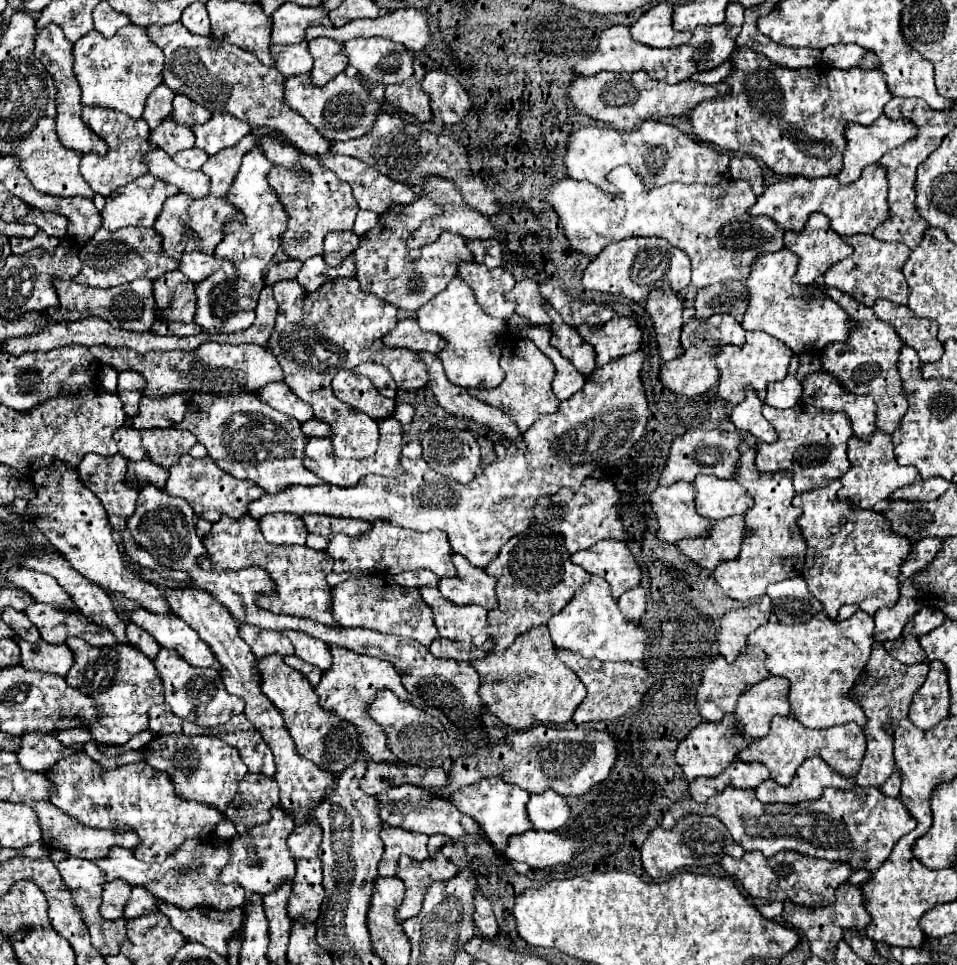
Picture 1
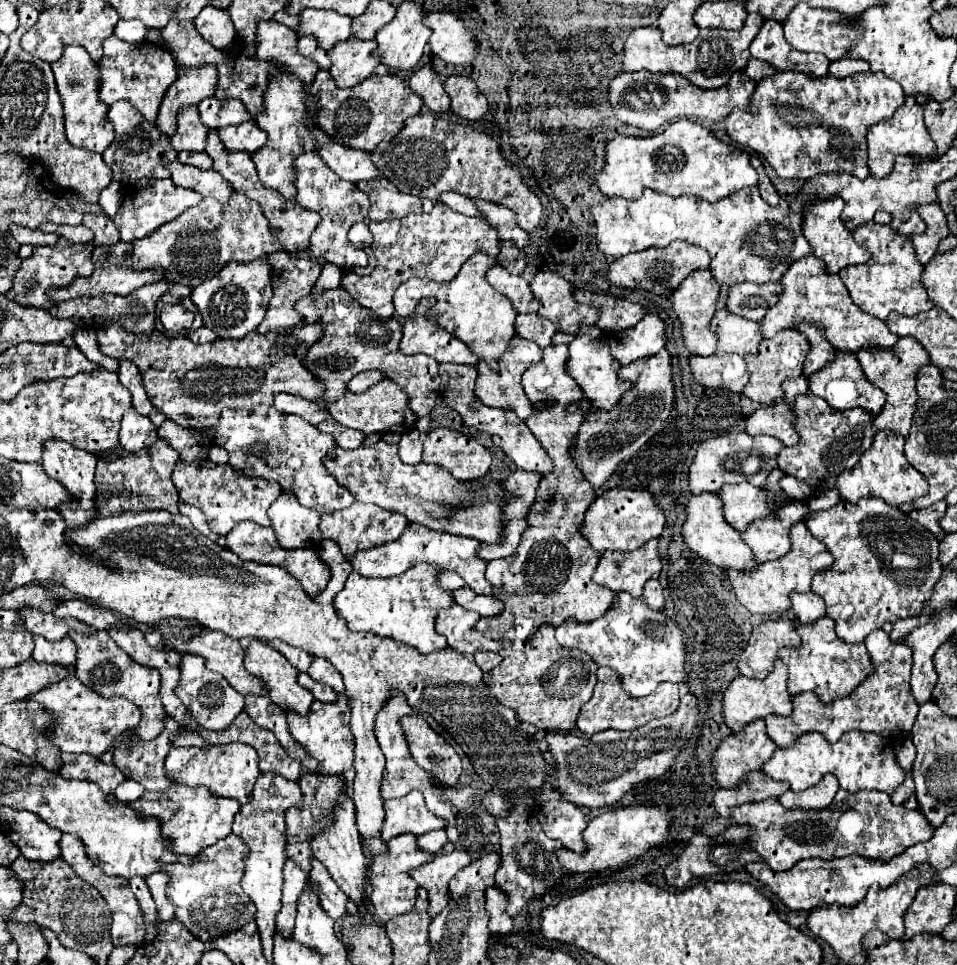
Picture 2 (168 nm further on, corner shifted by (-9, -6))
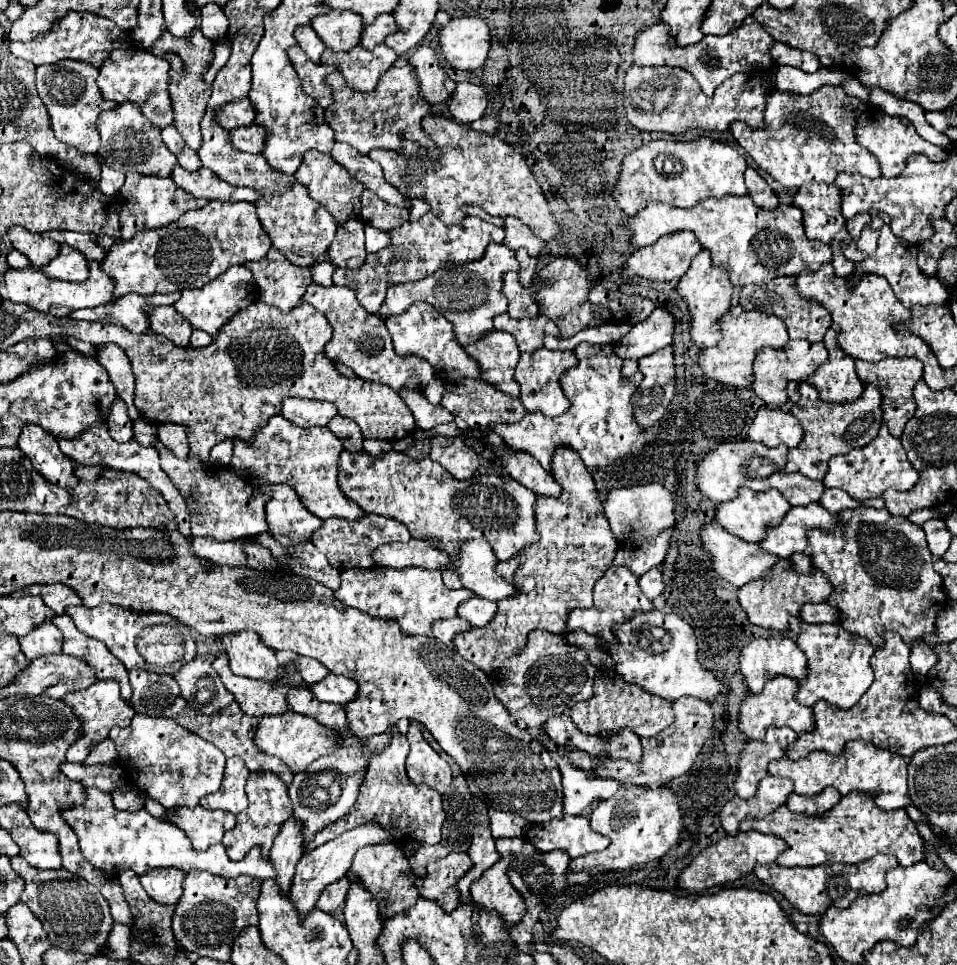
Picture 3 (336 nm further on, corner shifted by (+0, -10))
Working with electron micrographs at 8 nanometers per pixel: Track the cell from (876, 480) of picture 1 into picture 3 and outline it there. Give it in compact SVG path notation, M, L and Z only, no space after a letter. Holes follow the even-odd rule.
M886 426L880 428L878 436L868 446L864 446L860 450L850 450L844 456L842 454L832 456L828 462L828 472L824 476L826 488L842 488L856 500L882 496L884 490L888 490L888 488L904 492L904 490L914 488L916 482L918 482L918 472L908 462L900 438L892 436Z

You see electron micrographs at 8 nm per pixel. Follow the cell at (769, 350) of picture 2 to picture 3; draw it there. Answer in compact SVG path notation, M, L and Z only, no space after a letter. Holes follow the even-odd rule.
M790 340L784 350L762 350L754 362L754 384L752 390L766 404L782 406L788 402L786 386L788 382L804 382L818 366L828 362L828 352L824 342L806 342L806 340Z

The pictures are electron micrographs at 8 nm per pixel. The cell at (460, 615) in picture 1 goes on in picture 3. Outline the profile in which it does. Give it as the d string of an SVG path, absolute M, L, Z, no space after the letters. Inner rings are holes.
M452 618L452 620L436 620L434 624L432 624L432 632L434 632L434 636L438 638L438 640L442 640L448 648L454 648L454 634L458 634L458 632L466 632L466 630L470 630L472 626L470 626L470 622L464 622L462 618Z

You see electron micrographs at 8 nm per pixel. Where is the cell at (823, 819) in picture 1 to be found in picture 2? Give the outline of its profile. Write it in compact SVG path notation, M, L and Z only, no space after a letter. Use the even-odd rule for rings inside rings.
M839 790L835 794L831 806L825 808L825 810L807 810L807 808L785 810L775 798L735 806L735 808L731 808L729 818L721 818L721 816L709 818L701 826L701 834L713 836L713 834L725 830L729 824L747 824L751 828L751 832L749 832L751 850L755 850L775 872L789 870L789 866L793 866L795 862L805 860L805 858L833 860L833 858L843 858L843 856L857 854L857 856L863 856L863 858L889 862L893 856L901 854L905 848L909 848L909 846L913 846L917 842L925 842L925 840L929 840L933 836L933 828L929 826L927 818L919 810L907 810L905 806L895 806L891 802L889 794L885 794L885 792L869 792L869 790L861 790L861 792Z

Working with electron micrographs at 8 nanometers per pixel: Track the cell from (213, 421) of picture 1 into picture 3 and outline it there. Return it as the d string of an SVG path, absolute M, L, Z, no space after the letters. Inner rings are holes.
M276 414L256 438L248 442L234 442L234 458L232 466L242 472L242 478L252 486L264 484L288 484L300 494L300 500L312 514L318 518L344 518L344 520L360 520L364 518L364 510L346 498L346 494L338 486L338 456L344 450L340 438L336 438L326 426L324 428L300 428L294 422L288 422L282 414Z

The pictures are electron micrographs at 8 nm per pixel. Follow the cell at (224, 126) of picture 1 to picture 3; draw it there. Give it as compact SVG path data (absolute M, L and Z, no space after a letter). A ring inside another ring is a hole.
M256 124L236 128L236 130L230 130L230 140L232 140L232 146L236 146L242 152L260 154L266 146L266 130Z

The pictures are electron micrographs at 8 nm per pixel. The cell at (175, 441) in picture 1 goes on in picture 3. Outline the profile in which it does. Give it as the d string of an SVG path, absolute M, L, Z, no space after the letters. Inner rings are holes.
M158 424L158 440L176 456L188 458L188 432L180 424Z

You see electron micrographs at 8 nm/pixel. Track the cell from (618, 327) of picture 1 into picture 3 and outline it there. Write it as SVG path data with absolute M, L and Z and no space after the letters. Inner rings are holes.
M656 308L648 320L636 324L618 344L614 344L614 350L620 358L644 358L672 344L674 326L674 314L666 308Z

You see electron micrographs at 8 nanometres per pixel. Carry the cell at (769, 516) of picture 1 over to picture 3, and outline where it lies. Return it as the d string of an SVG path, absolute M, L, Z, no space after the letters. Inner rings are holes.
M814 570L812 576L776 574L776 578L772 578L772 582L752 582L748 586L738 588L738 600L744 608L744 612L748 614L750 622L760 626L760 628L778 630L778 632L784 632L784 630L790 628L790 624L788 624L790 616L798 618L804 604L826 602L826 598L830 594L832 594L832 584L818 570Z

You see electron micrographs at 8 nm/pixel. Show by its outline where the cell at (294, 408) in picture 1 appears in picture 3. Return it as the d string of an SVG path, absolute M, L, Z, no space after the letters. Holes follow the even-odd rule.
M286 398L282 406L282 416L290 422L296 422L302 428L326 426L338 414L332 402L316 402L302 398Z

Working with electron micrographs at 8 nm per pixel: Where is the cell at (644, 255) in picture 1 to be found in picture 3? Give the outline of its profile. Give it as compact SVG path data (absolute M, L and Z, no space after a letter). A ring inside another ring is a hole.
M690 230L672 232L652 246L636 250L622 272L628 276L652 278L656 282L678 282L700 250L702 246Z

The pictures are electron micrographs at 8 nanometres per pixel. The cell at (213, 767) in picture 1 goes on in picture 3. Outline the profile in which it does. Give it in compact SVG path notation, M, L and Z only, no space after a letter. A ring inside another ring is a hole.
M236 756L230 758L226 762L226 772L224 772L220 790L216 794L204 796L200 800L200 806L208 808L208 810L228 810L232 814L238 814L248 804L246 794L244 794L248 774L250 774L250 770L246 768L242 758L236 758Z

